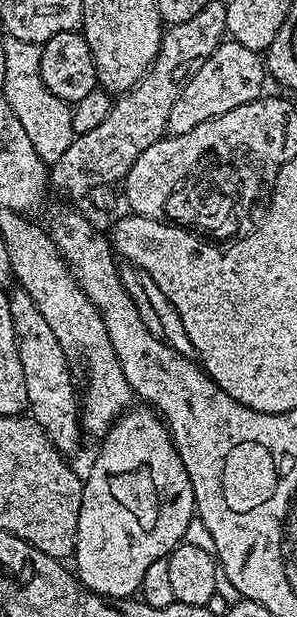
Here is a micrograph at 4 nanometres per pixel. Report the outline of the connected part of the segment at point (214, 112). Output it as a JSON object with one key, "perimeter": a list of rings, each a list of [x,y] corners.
{"perimeter":[[[223,40],[212,56],[199,62],[180,96],[176,96],[172,112],[168,112],[166,129],[172,134],[192,132],[196,124],[204,124],[204,120],[212,120],[212,116],[224,116],[224,112],[232,112],[232,108],[240,108],[240,104],[263,97],[265,82],[268,82],[268,71],[263,55],[252,48],[244,48],[239,42]]]}

